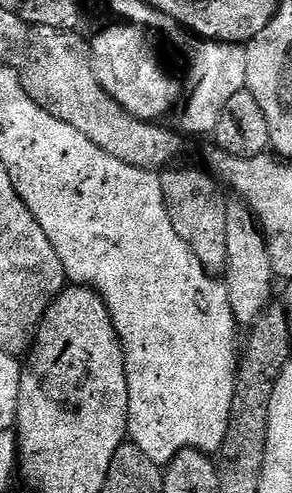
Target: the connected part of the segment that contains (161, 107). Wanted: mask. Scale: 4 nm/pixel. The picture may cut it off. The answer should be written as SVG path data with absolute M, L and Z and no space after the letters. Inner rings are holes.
M115 24L108 26L96 39L91 39L92 67L96 73L98 84L111 98L118 100L122 108L126 108L143 122L160 120L164 113L181 101L182 92L176 82L168 78L156 50L152 47L149 31L142 26Z

